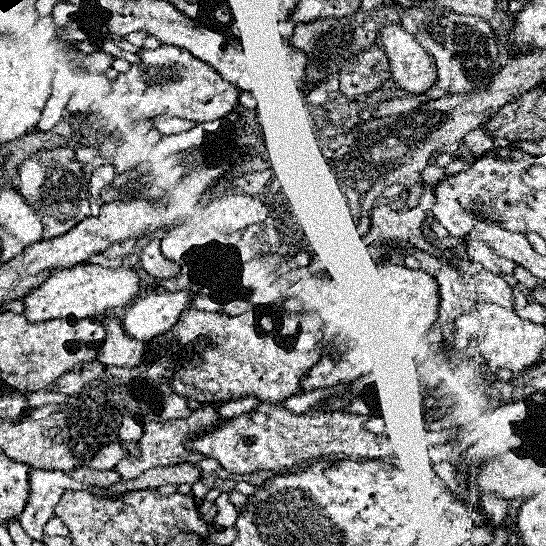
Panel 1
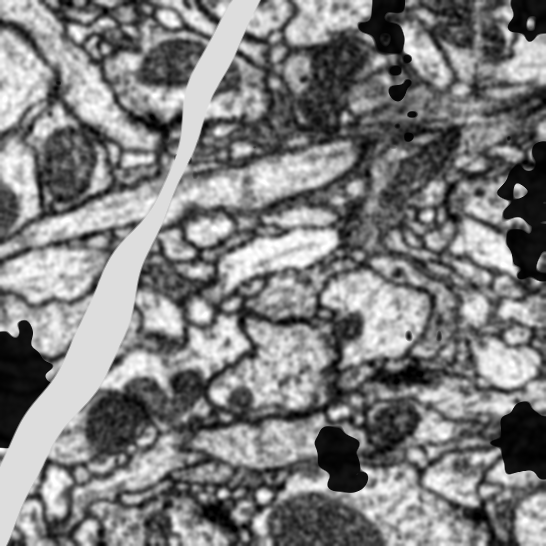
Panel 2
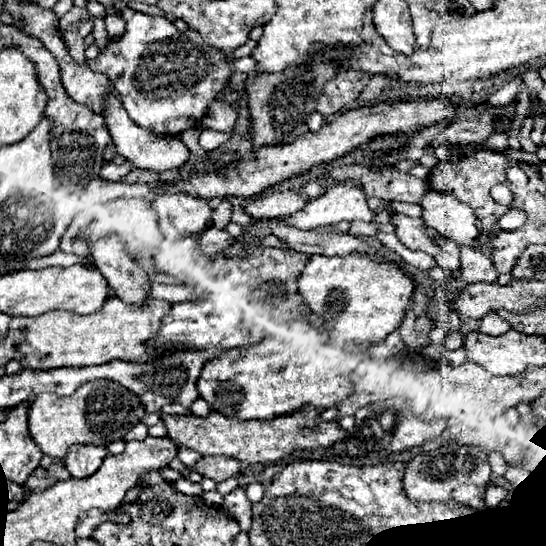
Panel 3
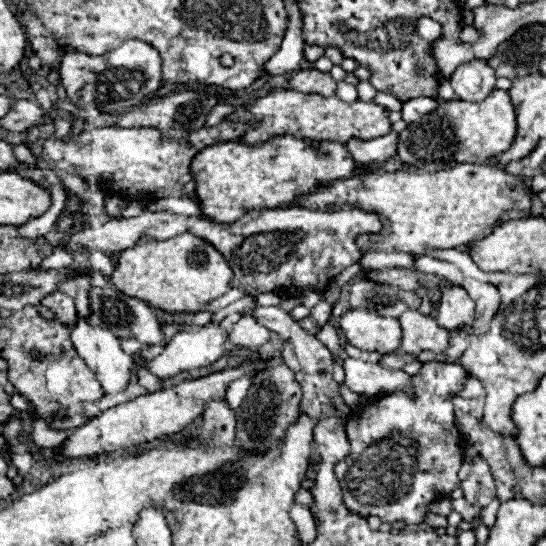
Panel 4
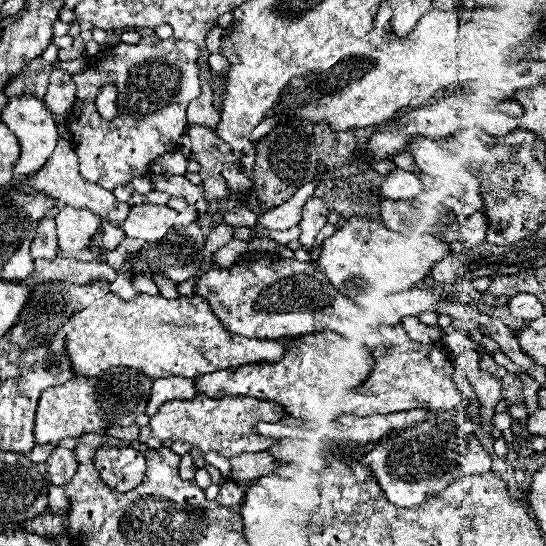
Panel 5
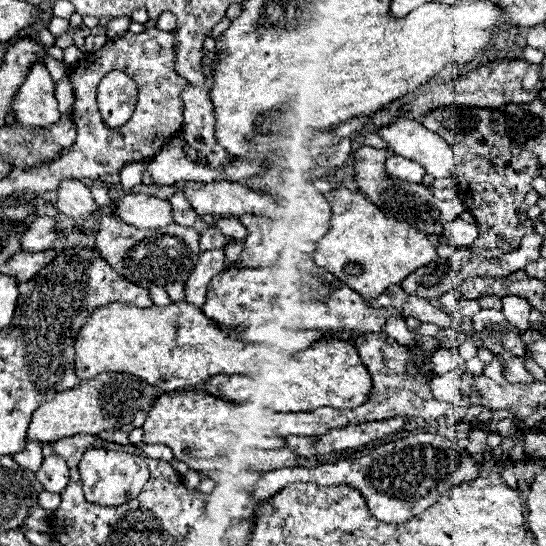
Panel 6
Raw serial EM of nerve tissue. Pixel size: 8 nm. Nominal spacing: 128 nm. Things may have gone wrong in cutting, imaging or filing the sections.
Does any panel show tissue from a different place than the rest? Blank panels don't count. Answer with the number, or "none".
none

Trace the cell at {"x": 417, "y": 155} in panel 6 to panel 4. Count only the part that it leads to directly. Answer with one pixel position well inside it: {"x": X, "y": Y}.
{"x": 99, "y": 348}

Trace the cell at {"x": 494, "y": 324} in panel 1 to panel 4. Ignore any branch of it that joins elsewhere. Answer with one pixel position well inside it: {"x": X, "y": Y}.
{"x": 4, "y": 198}

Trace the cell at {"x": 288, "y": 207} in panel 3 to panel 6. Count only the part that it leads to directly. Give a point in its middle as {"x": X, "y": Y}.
{"x": 314, "y": 207}

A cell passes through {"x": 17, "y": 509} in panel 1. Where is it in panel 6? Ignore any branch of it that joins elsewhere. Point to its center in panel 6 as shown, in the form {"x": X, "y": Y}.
{"x": 31, "y": 361}

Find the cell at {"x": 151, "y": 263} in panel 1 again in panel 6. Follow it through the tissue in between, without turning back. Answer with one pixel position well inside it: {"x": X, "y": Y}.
{"x": 28, "y": 150}

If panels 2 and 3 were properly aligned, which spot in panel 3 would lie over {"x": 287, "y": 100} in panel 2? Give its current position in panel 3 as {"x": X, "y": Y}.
{"x": 266, "y": 90}

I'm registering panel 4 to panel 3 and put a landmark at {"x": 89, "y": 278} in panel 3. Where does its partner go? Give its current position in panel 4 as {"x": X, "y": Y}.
{"x": 466, "y": 266}

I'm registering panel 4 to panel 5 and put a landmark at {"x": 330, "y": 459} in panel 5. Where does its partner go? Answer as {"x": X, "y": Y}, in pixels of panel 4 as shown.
{"x": 218, "y": 72}

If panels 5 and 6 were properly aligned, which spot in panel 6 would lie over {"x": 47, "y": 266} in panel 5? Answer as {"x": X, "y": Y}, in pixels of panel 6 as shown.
{"x": 56, "y": 258}

